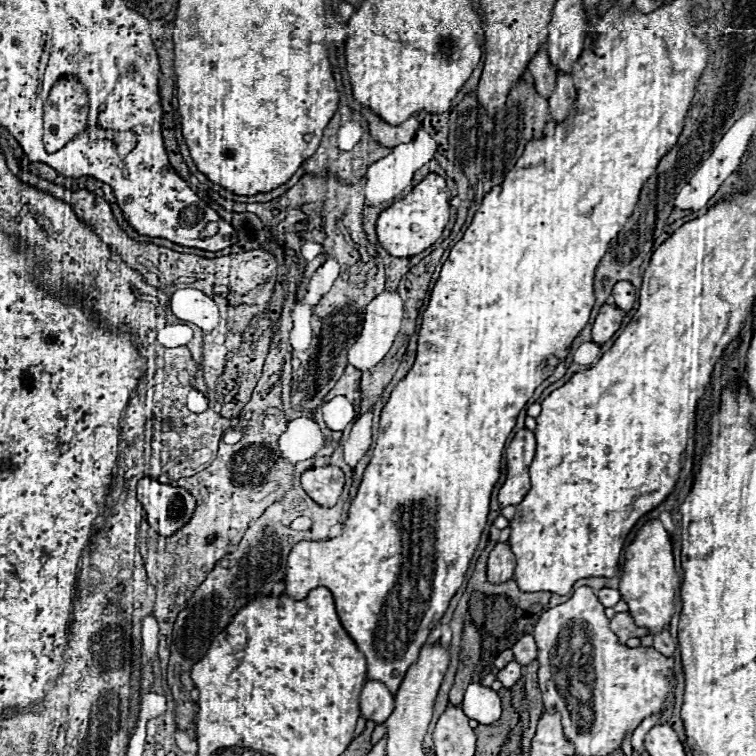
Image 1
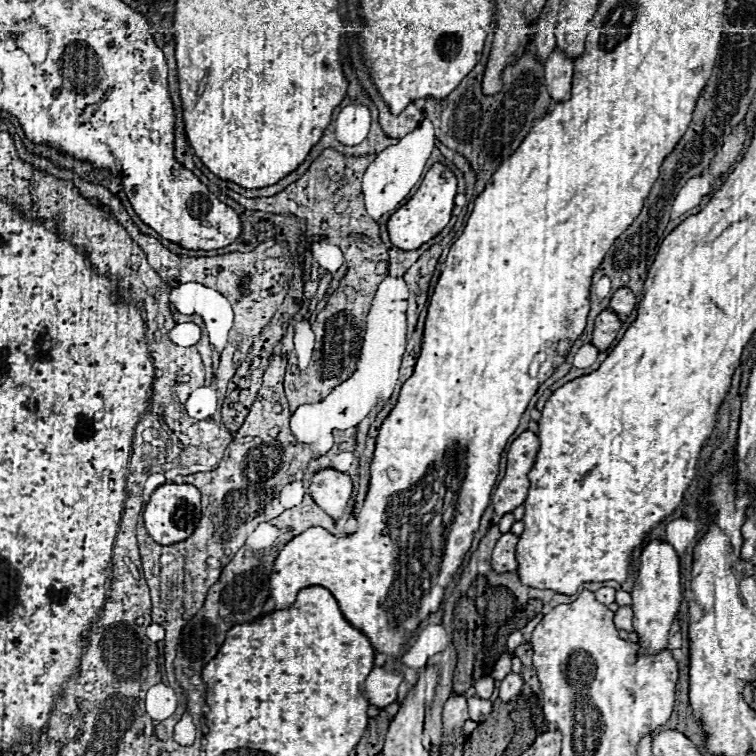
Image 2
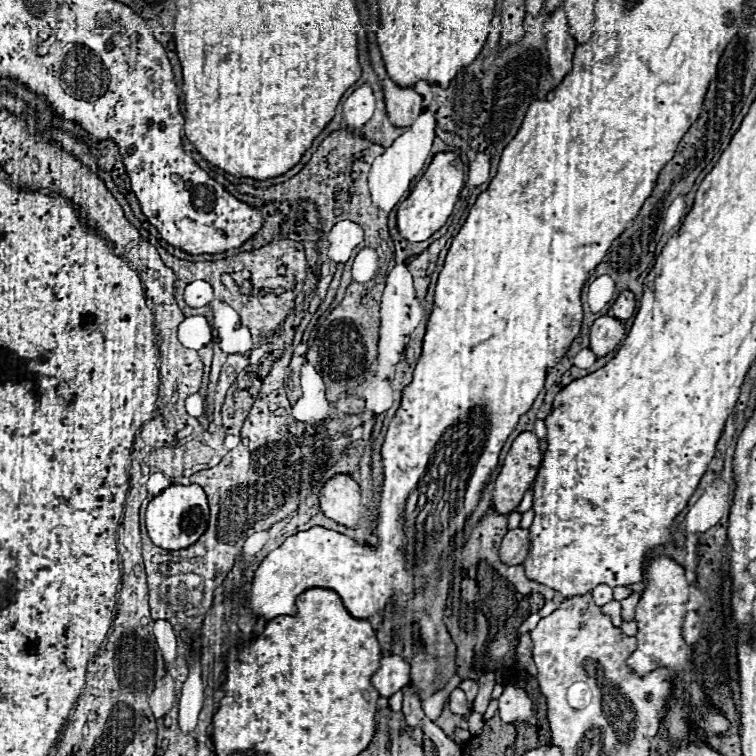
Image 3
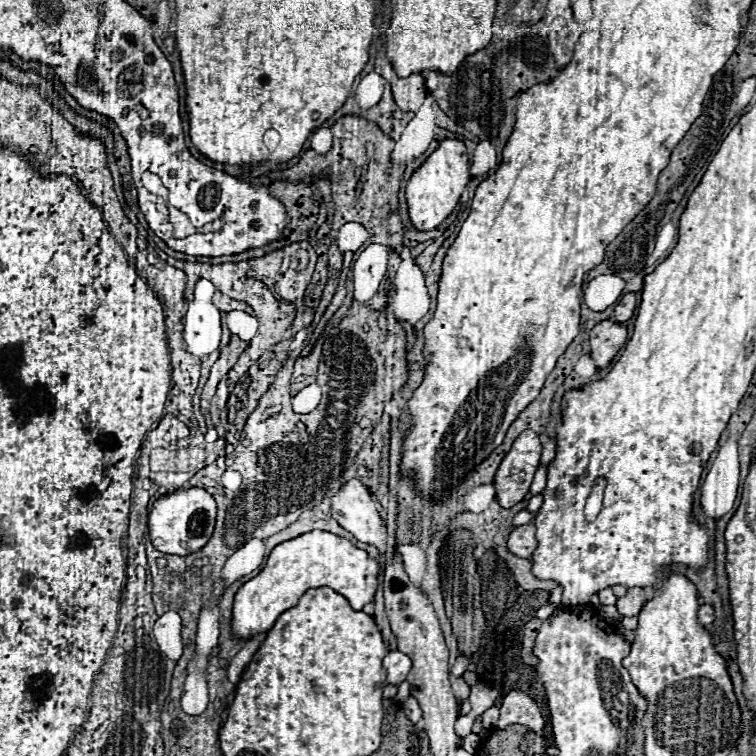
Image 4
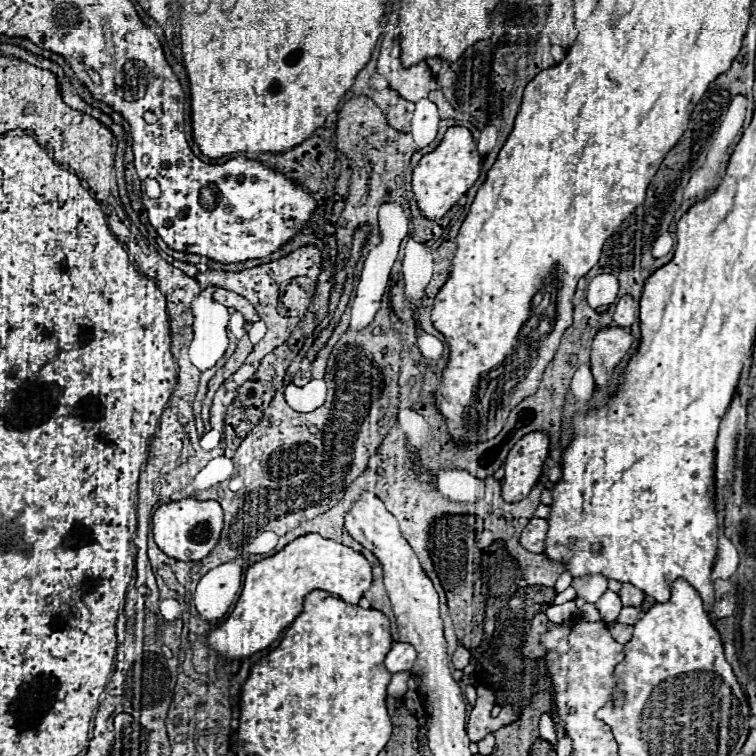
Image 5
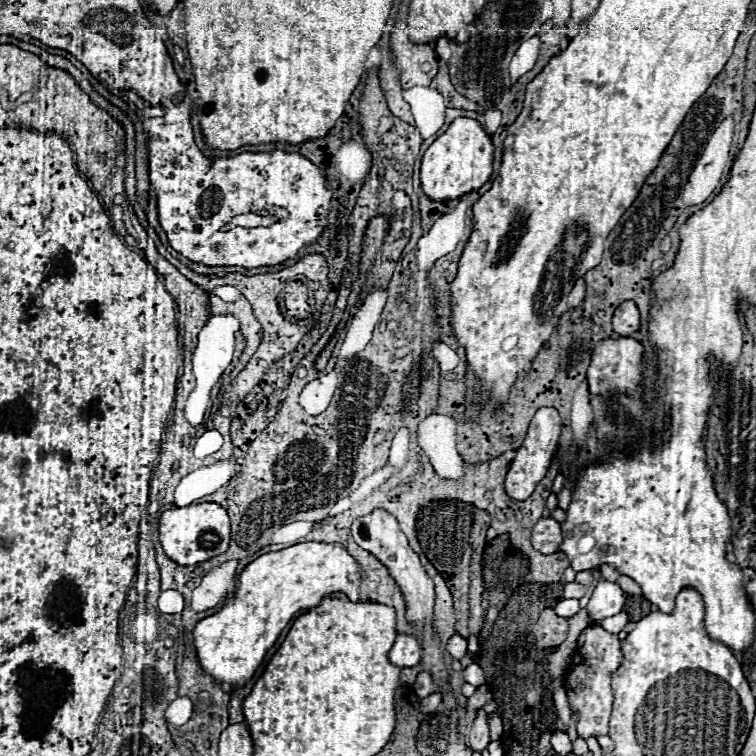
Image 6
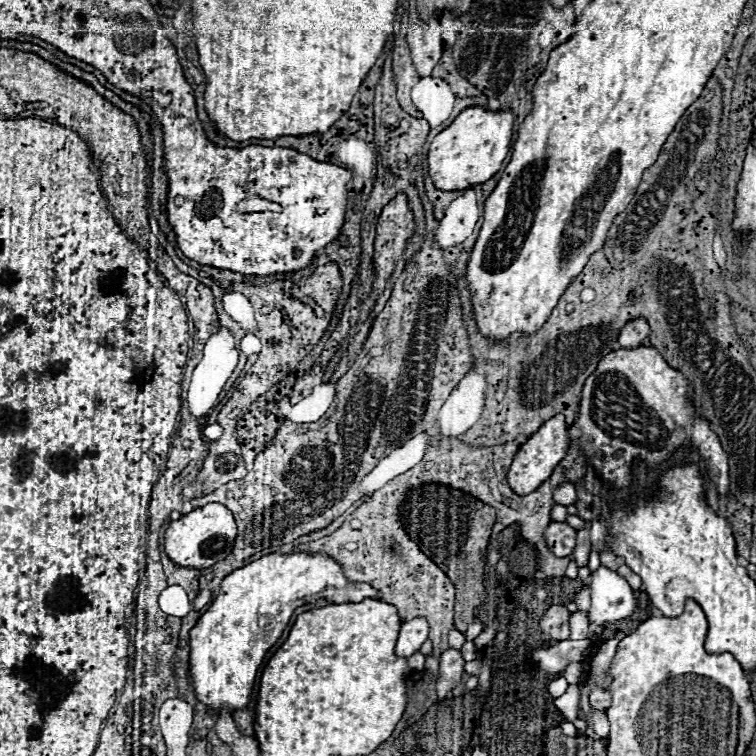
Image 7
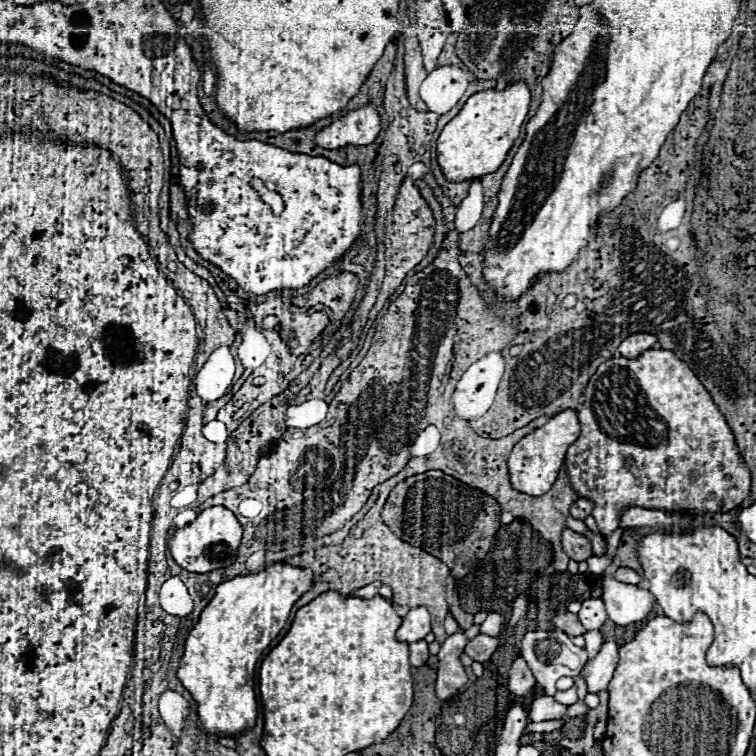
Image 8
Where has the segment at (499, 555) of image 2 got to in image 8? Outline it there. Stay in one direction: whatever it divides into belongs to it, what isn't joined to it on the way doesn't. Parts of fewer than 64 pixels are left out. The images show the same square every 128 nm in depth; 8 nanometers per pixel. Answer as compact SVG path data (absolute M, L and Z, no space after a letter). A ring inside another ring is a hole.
M568 528L562 532L562 546L564 546L564 552L576 562L582 562L582 560L588 560L594 556L592 544L588 542L588 538L574 530L568 530Z

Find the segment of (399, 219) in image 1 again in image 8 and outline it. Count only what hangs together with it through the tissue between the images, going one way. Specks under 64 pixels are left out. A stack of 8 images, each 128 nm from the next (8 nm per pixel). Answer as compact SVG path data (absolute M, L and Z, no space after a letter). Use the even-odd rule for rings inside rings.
M516 82L504 88L488 88L468 98L464 108L444 126L438 136L438 164L448 180L462 182L492 174L504 162L514 140L520 136L520 126L530 108L530 88L526 82Z

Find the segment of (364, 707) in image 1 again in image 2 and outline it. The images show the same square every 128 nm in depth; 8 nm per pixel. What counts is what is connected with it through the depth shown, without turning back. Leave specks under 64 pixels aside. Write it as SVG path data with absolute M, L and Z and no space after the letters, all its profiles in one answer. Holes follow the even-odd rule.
M376 666L366 678L368 702L384 710L388 704L396 702L396 690L402 680L402 670L386 670L384 666Z

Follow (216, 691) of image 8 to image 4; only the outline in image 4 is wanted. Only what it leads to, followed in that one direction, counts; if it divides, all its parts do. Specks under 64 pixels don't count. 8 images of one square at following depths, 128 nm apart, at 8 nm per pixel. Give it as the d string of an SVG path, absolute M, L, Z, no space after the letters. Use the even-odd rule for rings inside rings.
M312 530L292 540L286 540L270 552L260 574L244 582L236 592L232 636L238 640L250 640L256 634L270 632L276 618L288 608L296 606L300 596L310 588L328 586L348 598L354 610L362 610L364 604L374 600L378 588L378 572L378 562L372 560L366 550L352 546L348 540L332 532Z

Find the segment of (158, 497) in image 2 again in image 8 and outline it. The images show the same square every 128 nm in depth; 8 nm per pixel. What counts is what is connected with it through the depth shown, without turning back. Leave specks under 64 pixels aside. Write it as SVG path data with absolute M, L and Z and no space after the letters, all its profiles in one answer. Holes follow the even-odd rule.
M212 506L200 512L198 518L190 522L186 528L176 530L168 546L170 546L172 558L184 570L204 574L204 570L218 570L220 566L232 566L232 562L236 562L240 540L242 540L242 524L236 520L236 516L224 506Z

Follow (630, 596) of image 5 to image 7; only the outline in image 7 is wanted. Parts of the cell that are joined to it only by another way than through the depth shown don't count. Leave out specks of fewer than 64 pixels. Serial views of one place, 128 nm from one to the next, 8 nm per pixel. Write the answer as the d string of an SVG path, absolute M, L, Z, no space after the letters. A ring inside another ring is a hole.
M620 566L616 572L618 572L622 578L626 578L626 580L628 580L628 584L632 586L632 590L638 590L638 588L642 586L642 580L640 580L640 576L638 576L636 572L628 570L628 566Z

